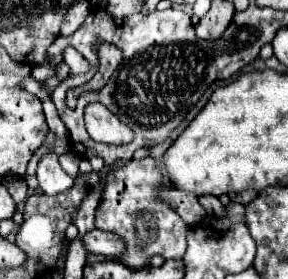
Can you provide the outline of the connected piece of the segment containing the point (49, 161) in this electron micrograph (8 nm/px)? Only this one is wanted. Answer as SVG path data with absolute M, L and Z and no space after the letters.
M55 138L55 142L51 144L51 150L39 160L35 176L39 180L39 188L47 196L55 196L59 192L65 192L75 182L59 164L59 156L65 154L67 150L69 150L69 142L65 138Z

